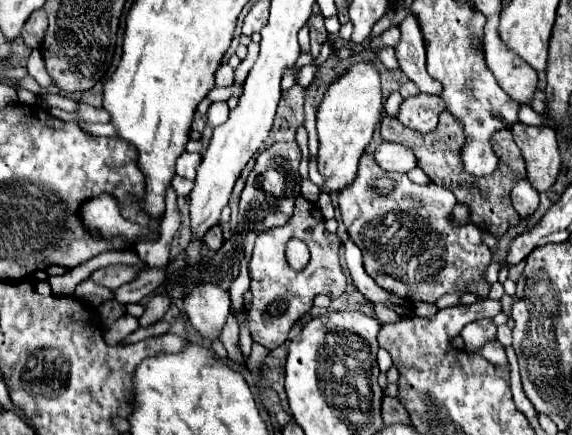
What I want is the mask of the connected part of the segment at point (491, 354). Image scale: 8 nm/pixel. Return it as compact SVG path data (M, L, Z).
M499 340L485 344L485 348L481 348L481 356L487 358L489 362L493 362L493 364L499 364L499 366L507 364L507 356L505 356L505 350L503 350Z

